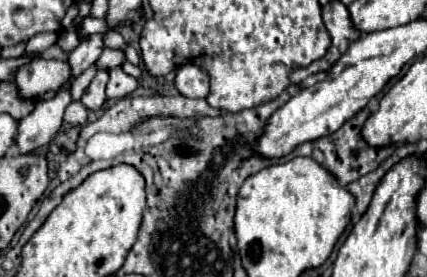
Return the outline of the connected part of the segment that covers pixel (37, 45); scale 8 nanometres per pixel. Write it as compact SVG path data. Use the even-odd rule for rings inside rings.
M59 30L57 32L41 32L41 34L35 34L33 38L29 38L25 52L39 52L41 54L49 46L53 46L57 42L57 38L59 38Z

